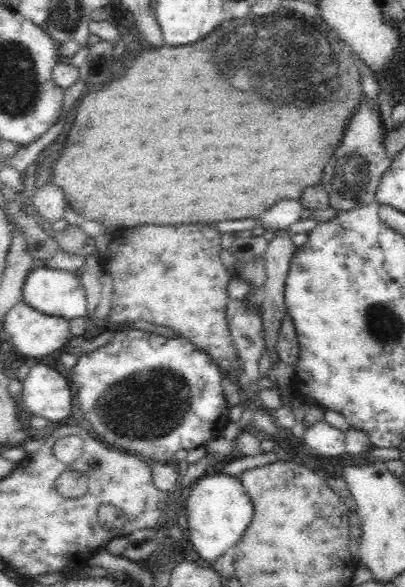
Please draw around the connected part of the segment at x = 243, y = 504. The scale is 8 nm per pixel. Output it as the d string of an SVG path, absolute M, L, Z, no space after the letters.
M208 471L197 481L194 487L186 490L188 495L184 507L188 523L188 543L195 549L194 557L203 559L210 567L217 569L219 560L227 557L231 547L242 539L246 527L252 521L254 507L250 496L236 476Z

